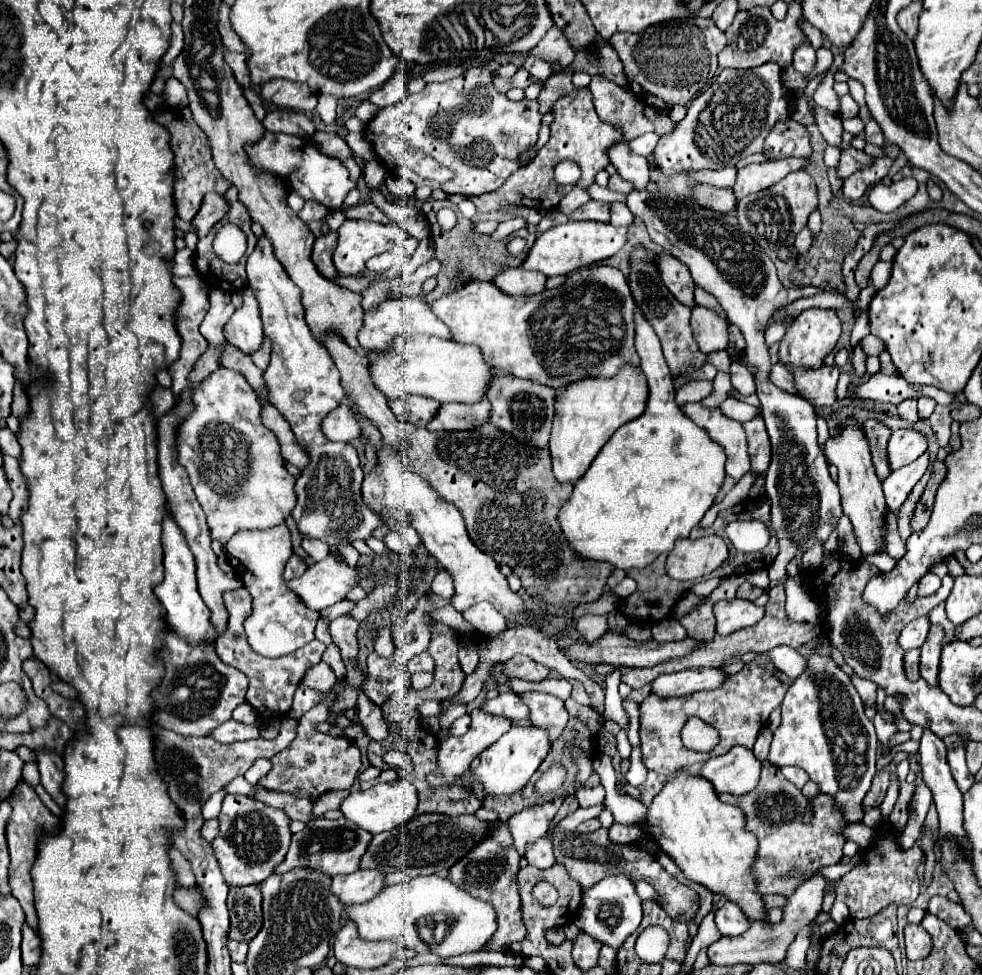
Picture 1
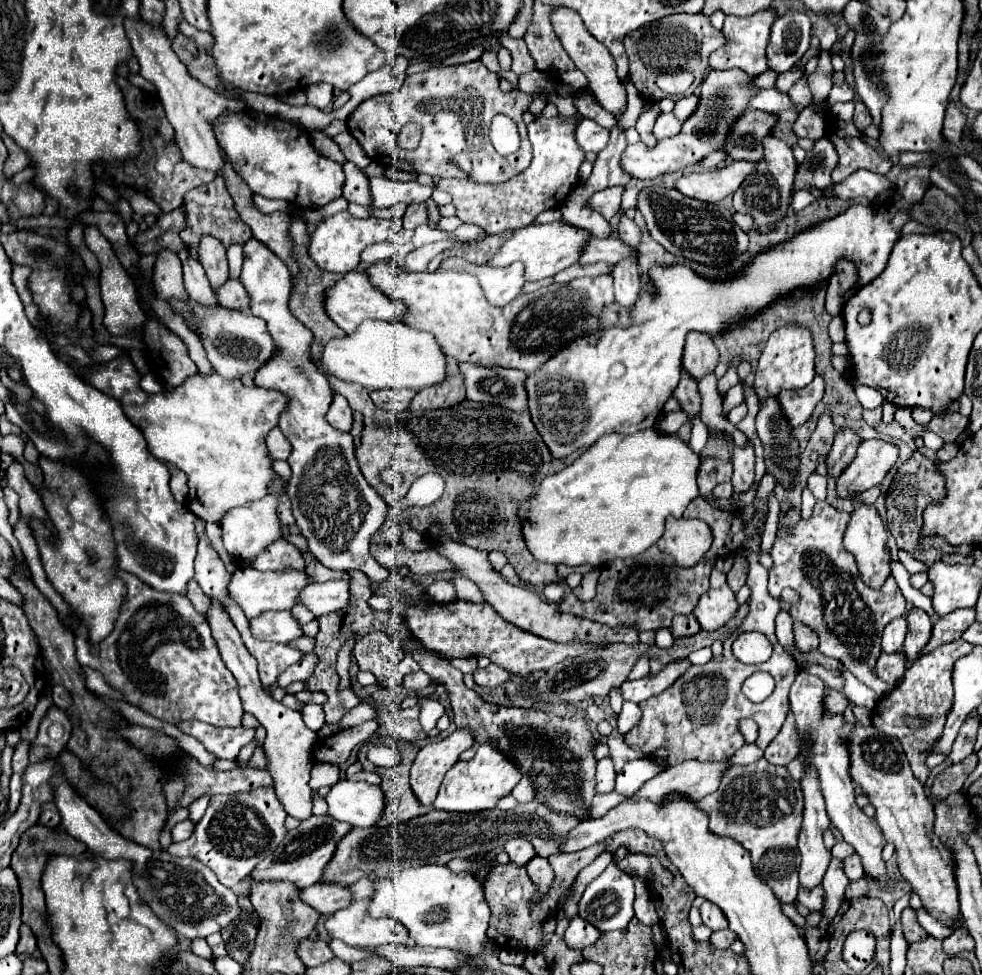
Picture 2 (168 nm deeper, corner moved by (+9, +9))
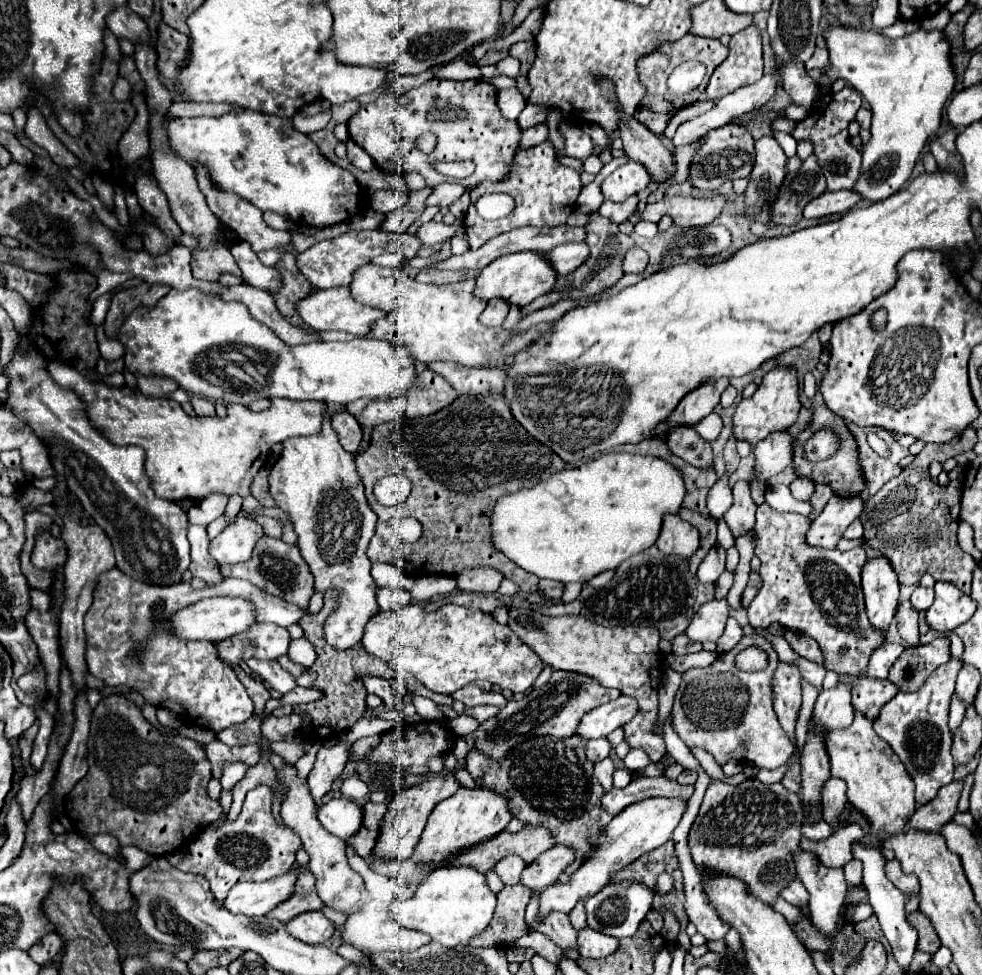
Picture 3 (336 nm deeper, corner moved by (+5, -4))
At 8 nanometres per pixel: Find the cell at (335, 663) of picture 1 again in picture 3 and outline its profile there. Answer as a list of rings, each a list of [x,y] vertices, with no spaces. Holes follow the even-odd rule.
[[[296,688],[288,694],[282,696],[282,702],[286,704],[300,704],[300,702],[312,702],[312,700],[318,700],[320,692],[318,690],[308,690],[308,688]]]

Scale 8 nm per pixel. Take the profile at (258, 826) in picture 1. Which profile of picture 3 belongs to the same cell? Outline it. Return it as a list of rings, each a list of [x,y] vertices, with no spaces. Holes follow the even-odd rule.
[[[266,784],[256,786],[246,794],[244,806],[236,822],[224,822],[220,828],[204,828],[200,836],[188,846],[190,856],[168,856],[176,868],[190,874],[202,874],[210,882],[216,902],[222,902],[228,890],[238,882],[264,882],[282,876],[296,862],[296,850],[302,846],[300,836],[288,828],[278,826],[272,816],[272,792]]]

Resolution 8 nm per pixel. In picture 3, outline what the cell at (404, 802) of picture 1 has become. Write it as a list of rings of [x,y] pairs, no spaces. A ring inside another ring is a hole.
[[[332,798],[320,806],[318,820],[330,834],[346,840],[352,832],[356,832],[356,828],[360,828],[360,812],[362,808],[352,800]]]

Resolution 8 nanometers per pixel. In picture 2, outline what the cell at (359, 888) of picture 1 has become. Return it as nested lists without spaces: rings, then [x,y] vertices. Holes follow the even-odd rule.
[[[326,881],[308,885],[306,889],[302,889],[300,897],[306,903],[312,903],[312,907],[316,907],[316,911],[320,911],[324,917],[330,917],[332,913],[336,913],[352,903],[350,885],[326,883]]]

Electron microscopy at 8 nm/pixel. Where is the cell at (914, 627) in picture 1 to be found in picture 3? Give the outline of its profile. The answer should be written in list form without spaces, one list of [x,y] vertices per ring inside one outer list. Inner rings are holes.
[[[884,642],[880,648],[876,648],[876,652],[872,652],[870,662],[868,662],[866,676],[878,678],[878,680],[888,678],[890,666],[896,662],[896,658],[898,658],[902,652],[904,652],[904,648],[902,648],[900,644],[888,644],[888,642]]]

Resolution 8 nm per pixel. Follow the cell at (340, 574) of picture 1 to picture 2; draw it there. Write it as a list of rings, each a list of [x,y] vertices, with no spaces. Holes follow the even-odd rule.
[[[236,569],[232,575],[232,581],[228,585],[228,591],[232,599],[244,609],[246,617],[252,619],[264,611],[270,609],[292,609],[300,603],[300,591],[310,585],[312,579],[306,571],[296,569],[284,569],[284,571],[258,571],[258,569]]]

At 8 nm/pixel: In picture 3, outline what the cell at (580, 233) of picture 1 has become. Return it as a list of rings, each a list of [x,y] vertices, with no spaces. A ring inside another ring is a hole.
[[[516,252],[488,264],[476,278],[474,294],[486,302],[492,298],[502,298],[508,304],[522,308],[528,306],[534,298],[548,294],[554,284],[556,284],[556,272],[548,268],[548,262],[538,252]]]

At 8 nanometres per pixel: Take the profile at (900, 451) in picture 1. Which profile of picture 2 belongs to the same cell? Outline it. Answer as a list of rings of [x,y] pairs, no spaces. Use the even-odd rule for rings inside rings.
[[[868,439],[860,445],[852,465],[838,477],[840,497],[850,497],[852,491],[866,491],[886,477],[898,459],[898,445],[882,439]]]

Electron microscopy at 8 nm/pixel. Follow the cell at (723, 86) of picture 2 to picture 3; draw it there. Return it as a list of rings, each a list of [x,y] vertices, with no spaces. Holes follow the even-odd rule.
[[[628,160],[624,166],[616,168],[610,176],[604,178],[600,190],[610,202],[624,202],[628,196],[642,192],[650,184],[648,170],[640,168],[640,164]]]

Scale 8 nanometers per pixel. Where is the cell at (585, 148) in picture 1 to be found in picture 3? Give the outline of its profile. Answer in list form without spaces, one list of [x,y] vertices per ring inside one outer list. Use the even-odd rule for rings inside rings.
[[[548,140],[534,146],[534,148],[518,150],[512,160],[512,172],[504,180],[498,180],[498,182],[484,180],[470,192],[472,204],[470,204],[470,208],[464,216],[464,222],[462,222],[464,232],[468,236],[468,242],[470,242],[470,248],[478,250],[490,238],[504,234],[504,232],[510,232],[520,226],[562,226],[562,224],[566,224],[568,216],[574,212],[572,206],[576,204],[580,190],[582,190],[580,172],[562,166],[556,160],[556,150]],[[488,192],[508,192],[516,200],[516,208],[506,218],[500,218],[500,220],[480,218],[474,210],[474,202],[476,202],[476,198],[480,198]]]

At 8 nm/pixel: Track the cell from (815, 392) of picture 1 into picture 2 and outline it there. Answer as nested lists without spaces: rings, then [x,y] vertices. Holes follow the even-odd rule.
[[[816,375],[814,381],[802,389],[786,389],[778,395],[784,413],[792,419],[792,427],[802,425],[812,415],[818,401],[824,397],[824,375]]]

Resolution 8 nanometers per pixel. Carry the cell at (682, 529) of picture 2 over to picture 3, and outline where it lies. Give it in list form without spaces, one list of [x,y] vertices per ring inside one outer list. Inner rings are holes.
[[[666,514],[662,518],[660,536],[656,540],[656,546],[662,552],[678,554],[678,556],[692,556],[692,552],[698,550],[698,530],[690,526],[686,520],[682,520],[678,514]]]

